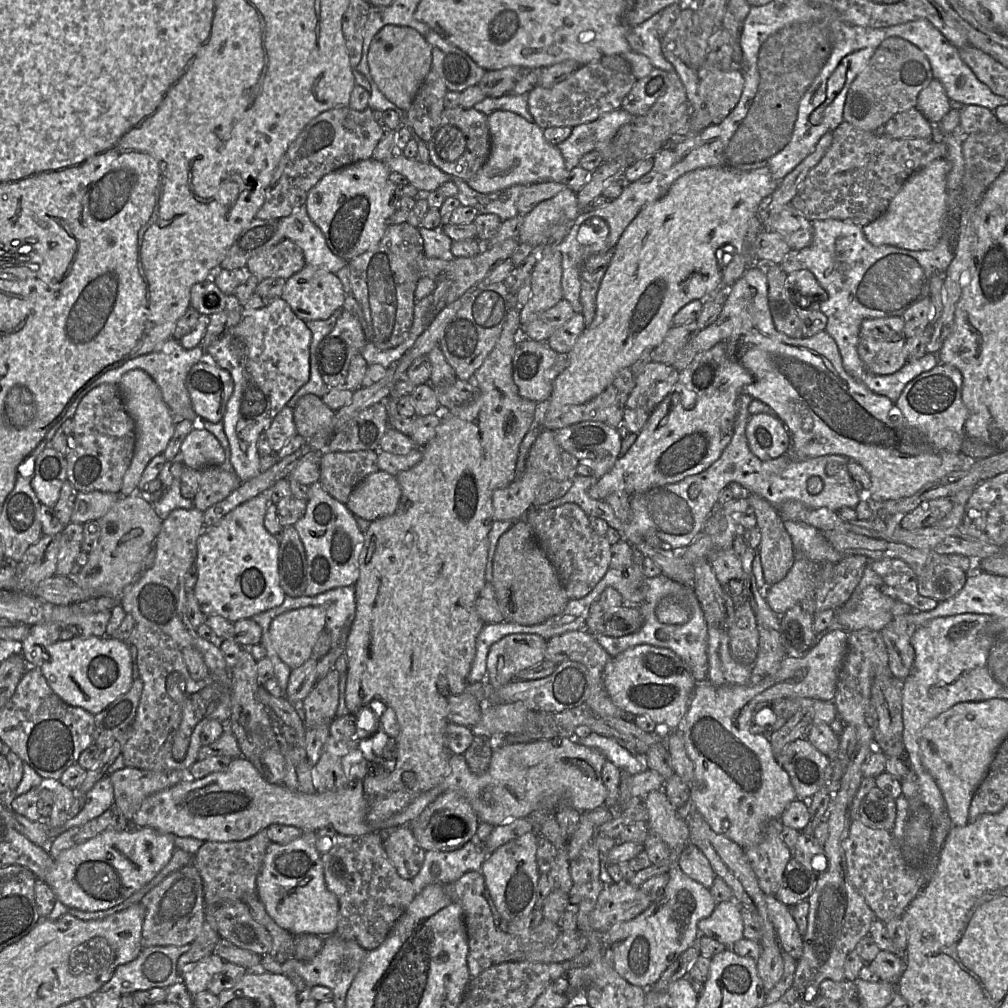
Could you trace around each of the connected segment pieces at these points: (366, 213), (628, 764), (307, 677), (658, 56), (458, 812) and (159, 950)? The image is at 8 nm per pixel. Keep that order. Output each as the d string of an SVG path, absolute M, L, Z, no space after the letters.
M369 158L323 176L309 191L306 210L323 233L336 256L349 262L375 247L388 228L388 219L398 210L396 185L389 179L391 170L384 162Z
M592 731L587 737L575 740L584 746L599 750L607 761L629 775L648 769L646 758L637 756L612 738Z
M310 657L292 670L286 689L287 700L297 709L317 682L317 659Z
M661 12L641 24L632 27L627 33L627 41L632 50L647 56L653 67L668 73L676 71L674 66L665 58L661 49L661 38L657 33L657 23Z
M456 790L440 795L409 825L415 839L427 852L450 851L463 846L475 838L479 820L467 798Z
M190 944L143 948L133 961L120 965L99 992L119 992L123 996L152 988L167 988L179 981L177 963L189 949Z

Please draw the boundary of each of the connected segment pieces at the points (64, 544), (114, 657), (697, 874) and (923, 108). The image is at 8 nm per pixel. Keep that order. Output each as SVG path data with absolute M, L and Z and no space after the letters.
M69 523L60 532L60 537L60 550L57 556L55 575L67 576L76 562L78 554L81 552L83 525Z
M74 636L69 640L57 640L47 647L39 669L61 700L94 715L127 693L133 683L129 644L110 636Z
M688 844L682 851L679 867L686 876L708 889L717 877L708 858L693 844Z
M933 78L930 84L918 95L918 109L930 123L940 123L950 111L950 99L942 83Z

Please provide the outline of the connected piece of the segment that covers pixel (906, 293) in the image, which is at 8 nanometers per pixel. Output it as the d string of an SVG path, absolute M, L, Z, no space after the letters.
M839 219L815 220L815 221L812 221L812 224L813 224L813 231L814 231L812 242L809 246L796 251L796 259L798 260L798 262L801 263L800 269L807 268L808 270L810 270L816 277L821 287L828 294L828 298L822 301L819 305L820 310L827 317L826 331L834 339L835 343L838 346L838 349L839 349L839 352L842 358L843 367L845 368L846 372L849 375L851 375L853 378L855 378L856 380L863 383L874 393L888 397L895 404L897 400L899 399L902 391L907 386L907 384L909 384L912 380L914 380L916 377L918 377L922 373L928 372L932 370L935 366L938 365L939 361L938 361L937 354L926 354L921 359L918 359L912 362L907 362L906 365L903 366L899 371L893 374L890 374L890 375L881 375L880 376L880 375L871 374L870 372L866 370L858 354L858 341L859 341L860 326L865 319L902 316L904 312L909 307L911 307L913 304L915 304L916 302L920 301L921 299L925 297L930 296L930 282L931 282L932 277L935 274L945 274L949 265L951 264L951 262L953 261L955 257L954 248L955 248L957 236L954 239L953 236L949 236L945 234L942 236L942 238L939 240L939 242L936 244L934 248L929 249L929 250L911 251L911 250L901 249L901 248L897 248L897 247L890 246L890 245L874 246L865 237L861 226L858 226L858 225L855 225L849 222L844 222Z

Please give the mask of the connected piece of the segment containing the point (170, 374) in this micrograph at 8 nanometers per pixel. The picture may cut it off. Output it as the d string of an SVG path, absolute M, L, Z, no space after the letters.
M170 338L165 341L156 351L129 359L122 365L105 372L93 382L93 386L97 387L104 383L118 384L121 377L126 372L133 369L141 369L157 383L161 390L163 400L169 407L176 421L187 419L198 423L201 419L199 419L192 408L190 395L186 387L186 378L190 369L204 358L205 349L203 346L185 349L180 344L180 341Z

